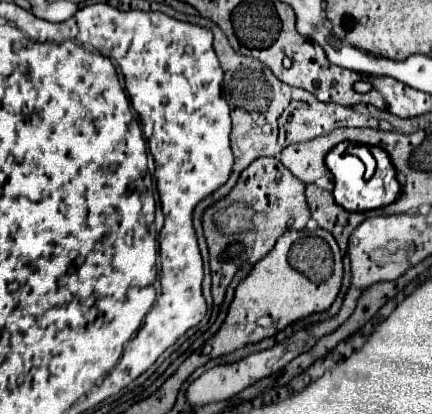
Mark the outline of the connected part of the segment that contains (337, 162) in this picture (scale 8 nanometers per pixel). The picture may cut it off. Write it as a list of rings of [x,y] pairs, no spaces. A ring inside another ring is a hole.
[[[340,143],[326,155],[326,165],[328,165],[328,169],[332,173],[332,181],[334,181],[334,199],[336,199],[336,203],[342,205],[346,211],[370,211],[370,209],[380,209],[380,207],[386,207],[386,205],[394,203],[402,193],[402,185],[396,179],[390,155],[382,147],[370,147],[370,153],[374,155],[378,167],[376,167],[374,177],[366,181],[362,161],[348,155],[346,153],[348,147],[350,147],[348,143]]]

